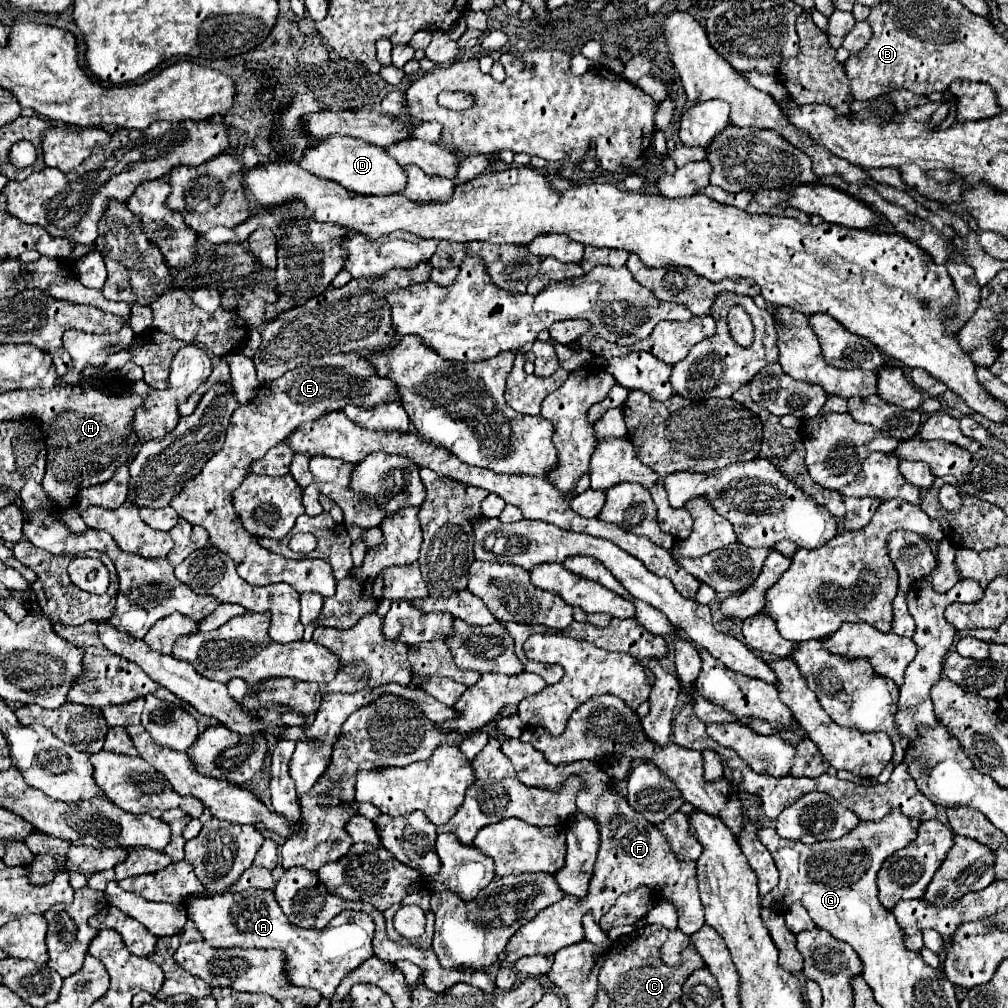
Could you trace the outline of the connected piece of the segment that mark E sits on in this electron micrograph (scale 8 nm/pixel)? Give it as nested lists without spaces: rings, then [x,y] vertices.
[[[350,352],[308,360],[302,366],[286,372],[278,380],[262,384],[258,390],[260,392],[254,396],[254,400],[234,410],[224,446],[206,462],[206,466],[194,480],[186,482],[186,486],[170,502],[170,506],[188,522],[206,528],[210,534],[210,544],[226,552],[234,560],[238,574],[248,584],[266,586],[274,582],[286,582],[298,594],[316,592],[322,596],[334,596],[336,578],[332,574],[332,566],[320,558],[286,560],[284,556],[262,548],[258,540],[250,536],[246,528],[242,528],[232,504],[232,492],[250,474],[250,464],[254,460],[260,460],[270,448],[278,446],[298,424],[318,420],[326,412],[342,410],[346,404],[374,408],[376,404],[394,402],[398,400],[398,388],[394,388],[394,382],[386,380],[386,376],[378,376],[378,372],[370,368],[370,360]]]

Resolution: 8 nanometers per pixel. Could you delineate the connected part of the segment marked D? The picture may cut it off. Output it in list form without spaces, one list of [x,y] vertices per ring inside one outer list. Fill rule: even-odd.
[[[328,136],[320,142],[314,142],[298,162],[304,170],[308,170],[314,176],[332,180],[342,184],[350,192],[360,192],[364,196],[384,196],[384,194],[396,194],[406,184],[406,174],[390,158],[386,152],[382,152],[380,146],[364,144],[356,138],[346,136]]]

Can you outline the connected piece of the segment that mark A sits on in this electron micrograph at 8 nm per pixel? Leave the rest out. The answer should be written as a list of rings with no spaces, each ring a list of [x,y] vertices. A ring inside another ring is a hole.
[[[244,890],[244,892],[226,892],[226,894],[214,894],[210,898],[194,898],[194,902],[188,902],[188,918],[196,924],[196,928],[202,932],[204,940],[214,948],[278,948],[284,952],[284,970],[286,978],[294,986],[314,988],[324,998],[332,998],[342,978],[358,968],[366,958],[374,956],[372,952],[372,936],[374,936],[374,922],[366,912],[354,912],[344,910],[340,912],[330,924],[322,930],[318,928],[298,928],[290,924],[284,916],[284,912],[278,908],[278,902],[272,894],[272,890]]]

